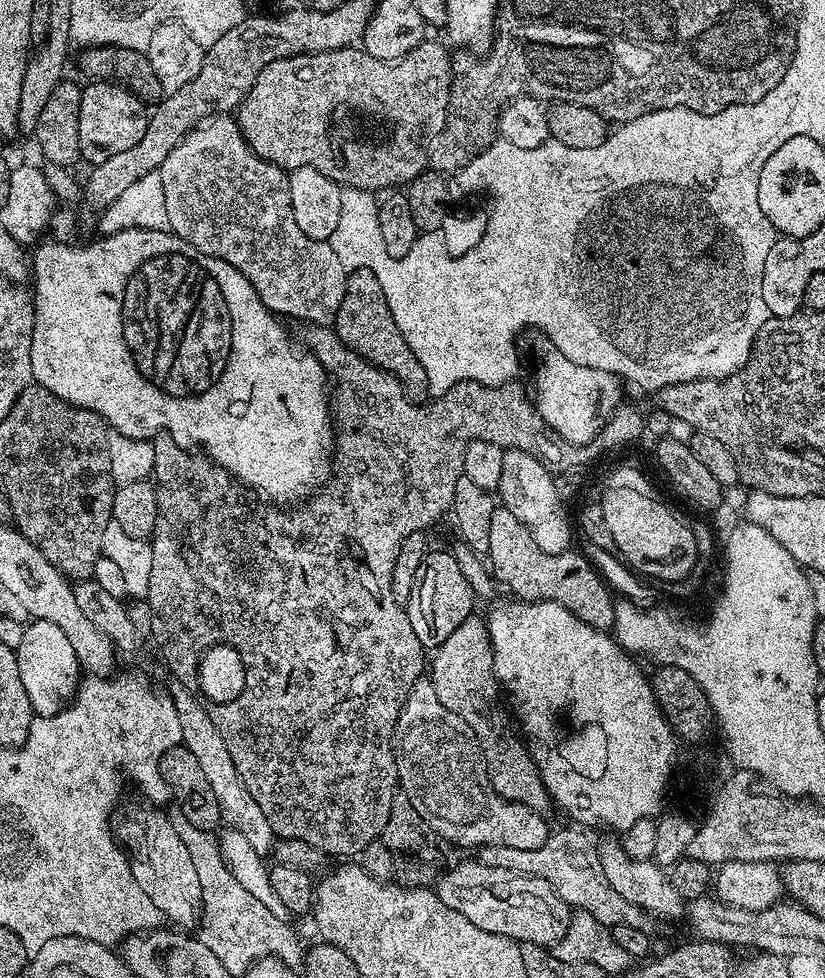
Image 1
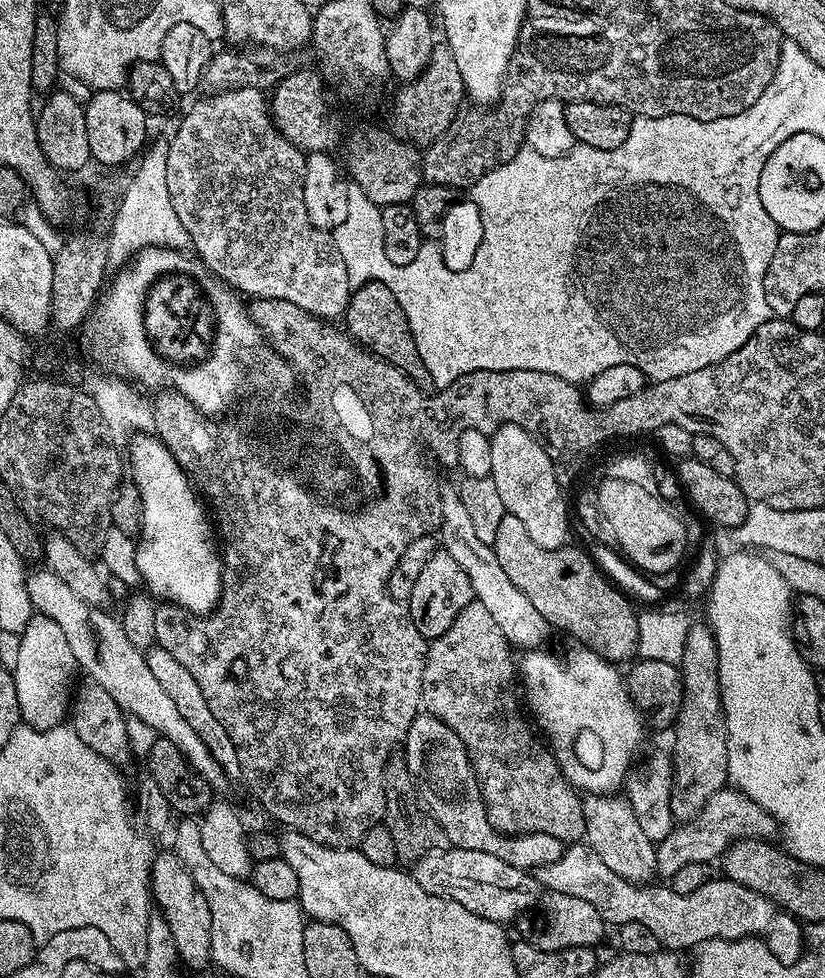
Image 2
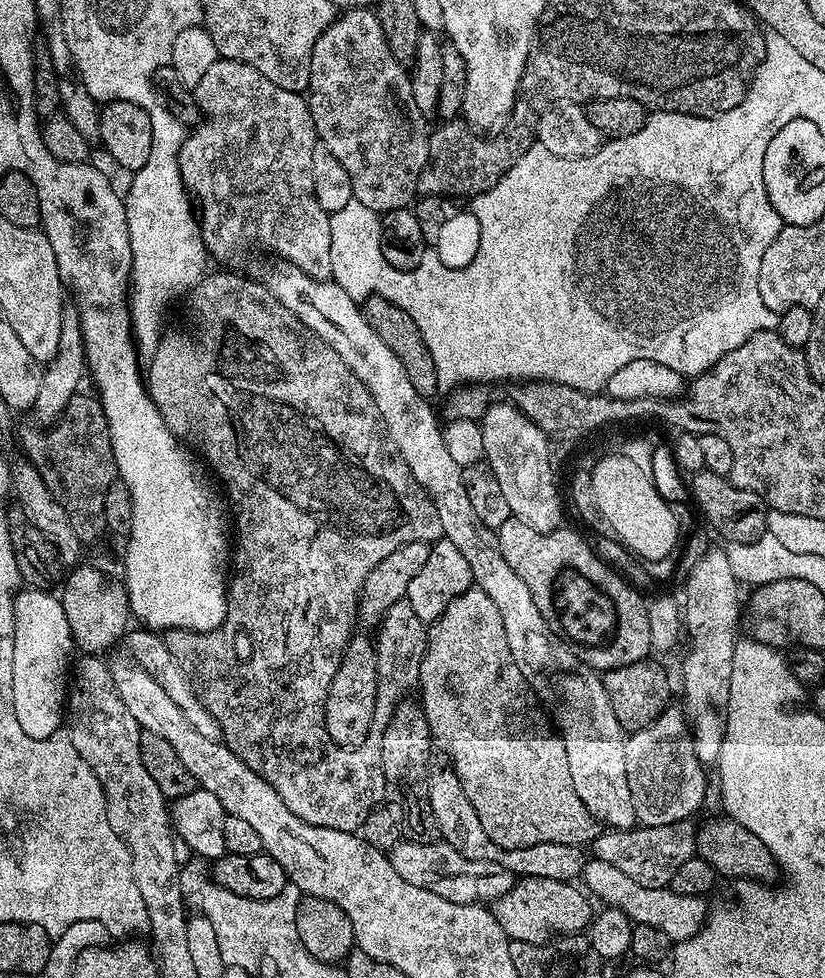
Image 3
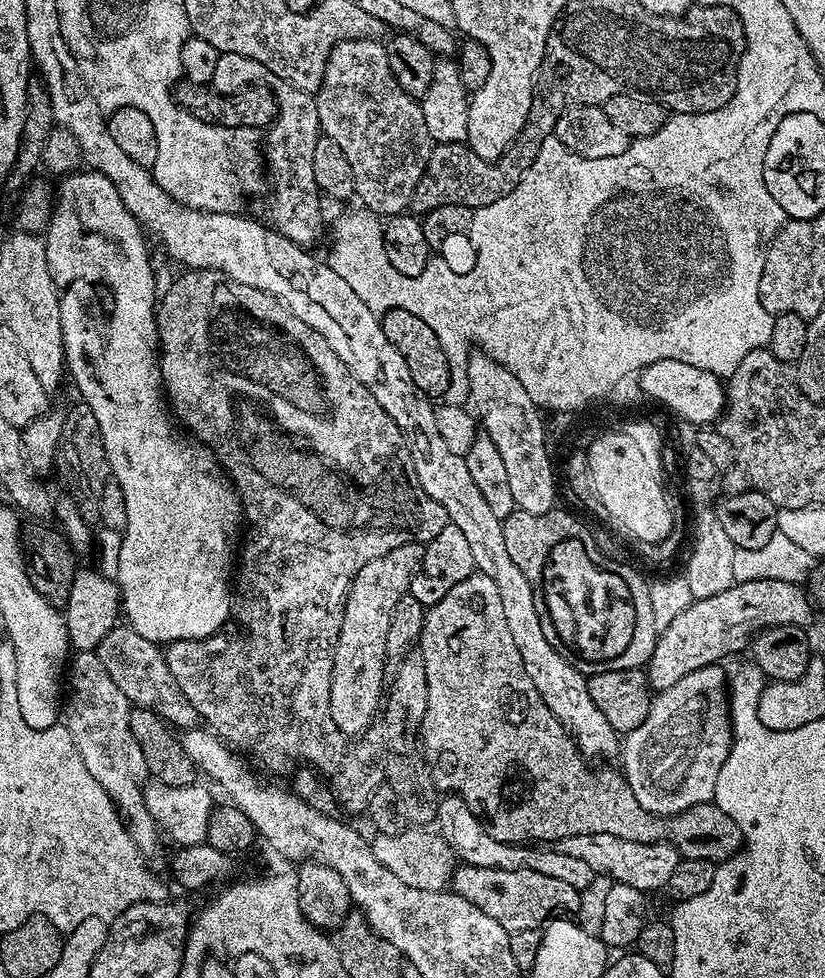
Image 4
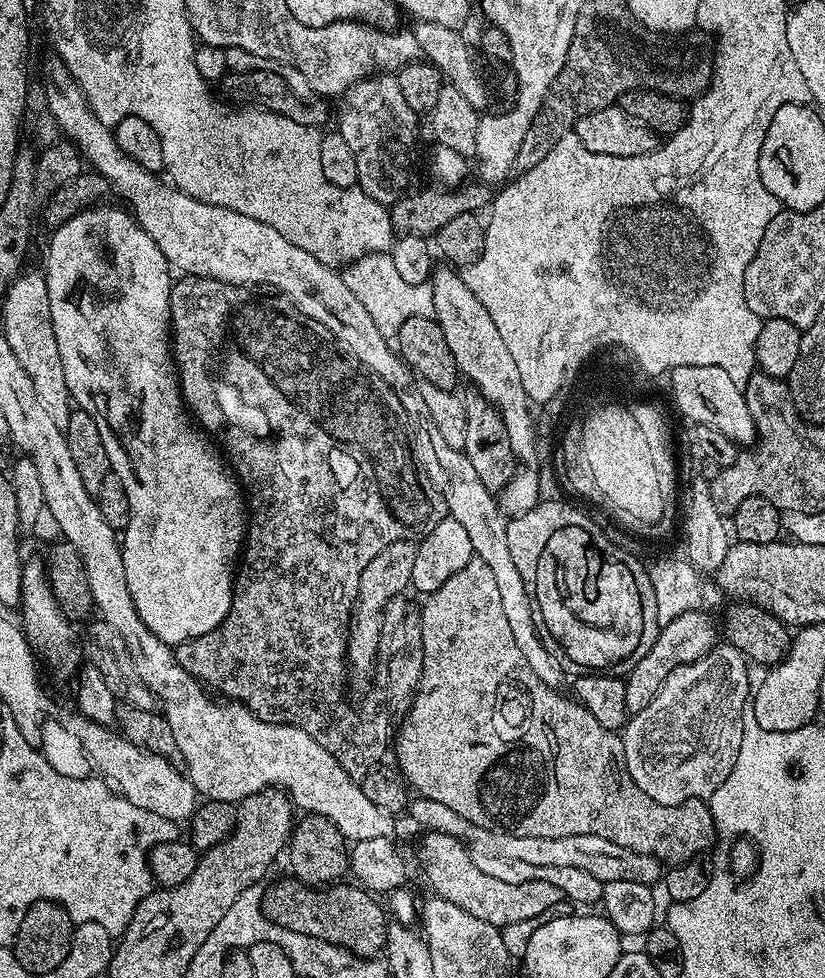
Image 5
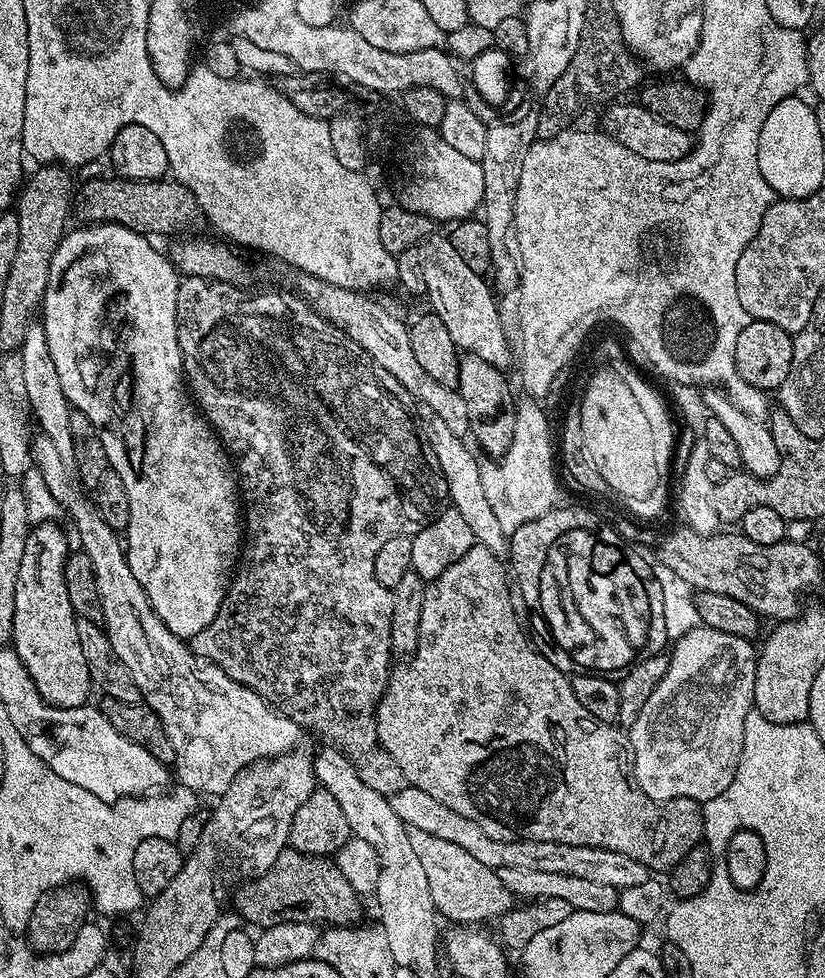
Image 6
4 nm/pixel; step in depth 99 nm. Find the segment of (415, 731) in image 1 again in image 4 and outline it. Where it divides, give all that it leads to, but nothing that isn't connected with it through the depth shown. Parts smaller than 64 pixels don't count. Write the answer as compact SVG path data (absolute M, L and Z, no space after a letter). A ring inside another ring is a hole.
M444 794L439 798L441 799L440 805L436 808L436 820L440 823L438 834L449 844L463 863L498 870L535 870L537 874L546 874L549 878L558 879L581 890L587 890L592 883L597 883L596 872L590 870L590 865L582 862L582 858L562 854L555 846L525 846L498 842L494 838L490 838L488 829L472 813L470 806L466 806L466 802L462 802L462 798L458 798L455 794Z

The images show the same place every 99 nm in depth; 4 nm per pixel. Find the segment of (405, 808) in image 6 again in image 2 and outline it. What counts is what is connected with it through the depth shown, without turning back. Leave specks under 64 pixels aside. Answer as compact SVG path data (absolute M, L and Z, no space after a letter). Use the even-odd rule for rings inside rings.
M725 786L718 790L718 794L710 794L710 798L706 798L706 806L702 806L695 820L683 821L673 827L666 838L659 840L656 844L656 871L661 877L670 878L674 870L690 866L690 862L711 865L712 860L719 861L736 840L771 841L777 832L778 825L774 817L766 814L739 788Z

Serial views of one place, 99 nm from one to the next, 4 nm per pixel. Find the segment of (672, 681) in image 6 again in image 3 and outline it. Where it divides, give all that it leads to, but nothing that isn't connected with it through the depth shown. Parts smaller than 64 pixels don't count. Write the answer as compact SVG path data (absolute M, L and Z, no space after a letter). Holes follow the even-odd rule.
M669 706L650 726L631 733L627 737L626 778L630 782L630 794L634 798L636 819L645 828L650 826L670 826L679 820L692 820L695 812L704 804L708 792L708 780L704 777L705 765L696 756L690 725L680 706Z

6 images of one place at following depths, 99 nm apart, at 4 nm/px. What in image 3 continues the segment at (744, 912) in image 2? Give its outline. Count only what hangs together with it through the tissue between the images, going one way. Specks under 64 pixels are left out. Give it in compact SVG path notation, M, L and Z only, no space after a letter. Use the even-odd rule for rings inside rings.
M595 858L589 859L585 863L582 873L583 880L585 884L583 887L593 897L596 895L601 900L599 902L601 905L622 910L631 918L633 924L655 926L673 942L694 938L694 934L698 934L698 930L704 925L704 919L707 918L710 911L710 904L707 904L709 901L703 896L678 894L669 887L642 886L642 882L634 882L634 878L622 874L622 870L618 870L618 866L610 866L610 862L602 862Z

